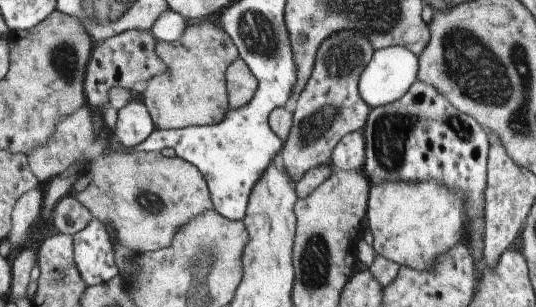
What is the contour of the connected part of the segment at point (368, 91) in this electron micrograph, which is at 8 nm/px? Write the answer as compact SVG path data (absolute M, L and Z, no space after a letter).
M402 44L375 50L371 61L359 76L359 95L371 109L393 103L404 96L410 85L417 80L418 69L419 57Z

